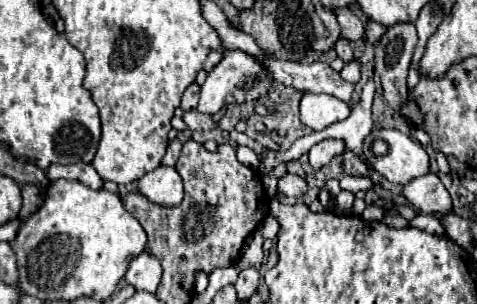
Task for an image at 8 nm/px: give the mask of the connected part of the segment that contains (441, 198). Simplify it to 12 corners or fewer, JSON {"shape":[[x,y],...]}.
{"shape":[[438,175],[416,177],[402,197],[422,213],[446,213],[452,199]]}

